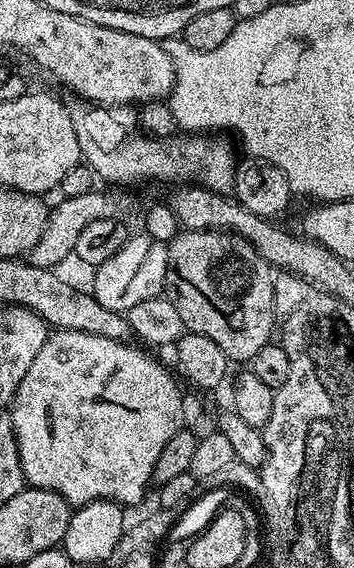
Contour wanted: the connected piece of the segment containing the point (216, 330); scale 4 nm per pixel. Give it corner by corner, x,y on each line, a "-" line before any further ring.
208,228
207,230
195,230
194,232
181,230
178,233
178,236
173,240
173,244
171,240
171,243
168,245
168,250
172,271
175,273
175,276
177,272
178,278
181,279
177,284
175,303
183,318
186,329
211,338
211,342
215,342
215,346
223,349
230,361
246,360
246,362
252,362
256,358
256,355
259,354
259,350
267,346
275,336
275,325
278,323
278,318
277,313
273,311
273,307
275,306
274,269
257,253
255,246
251,242
247,242
242,236
236,236
234,232
219,232
216,228

